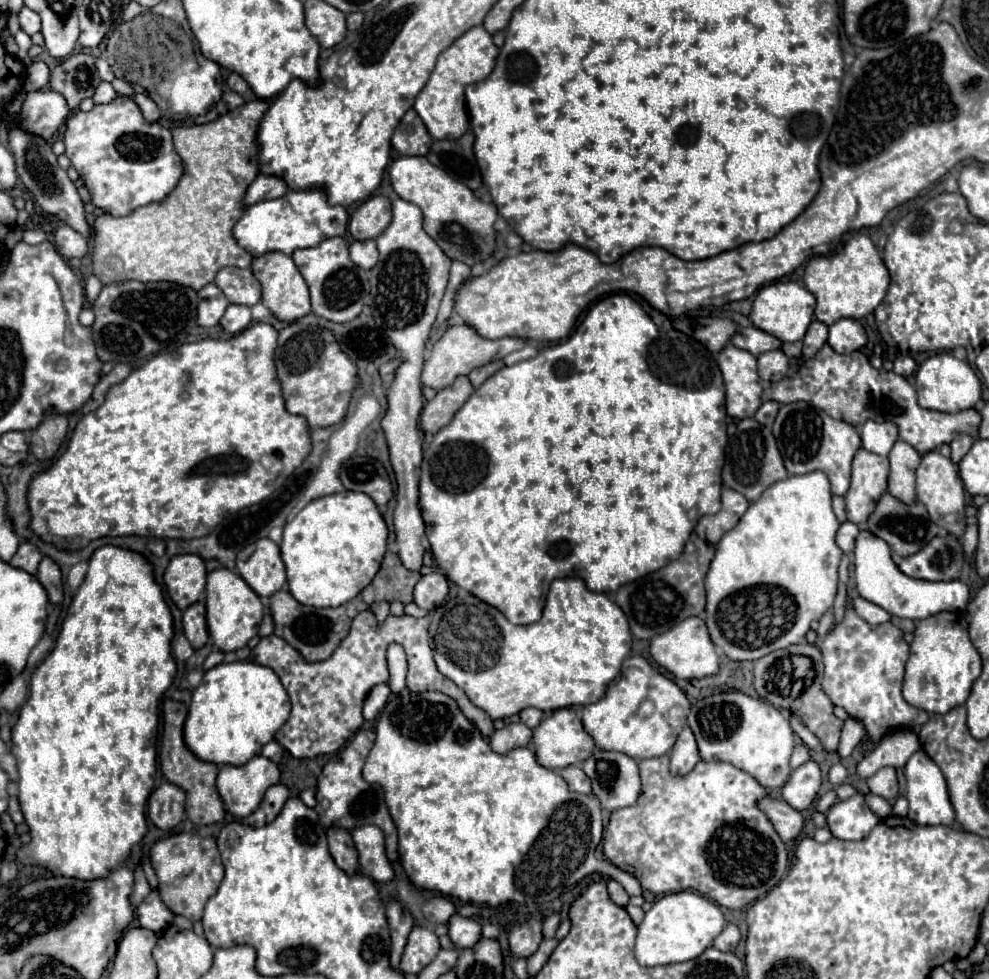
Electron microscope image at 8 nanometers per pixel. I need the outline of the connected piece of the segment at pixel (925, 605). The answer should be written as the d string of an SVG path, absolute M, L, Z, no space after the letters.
M860 532L856 538L854 548L854 578L856 578L856 590L862 598L868 602L874 602L882 606L886 612L908 618L908 620L924 620L928 616L934 616L938 612L962 612L966 610L970 592L968 586L960 580L952 582L928 582L928 580L916 580L900 572L900 568L890 558L890 548L884 544L884 540L876 540L870 532Z

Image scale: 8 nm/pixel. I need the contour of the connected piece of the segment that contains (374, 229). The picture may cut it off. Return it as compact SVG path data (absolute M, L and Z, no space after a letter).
M372 196L360 204L348 222L348 232L354 240L374 240L392 220L390 200L386 196Z

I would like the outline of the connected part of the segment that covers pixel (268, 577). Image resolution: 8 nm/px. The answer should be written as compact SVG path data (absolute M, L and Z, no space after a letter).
M262 538L246 548L242 548L236 556L238 574L258 596L272 596L286 582L286 568L280 558L280 548L270 540Z

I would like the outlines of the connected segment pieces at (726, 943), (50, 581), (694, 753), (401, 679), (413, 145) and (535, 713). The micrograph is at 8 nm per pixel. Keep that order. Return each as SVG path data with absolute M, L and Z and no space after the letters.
M726 924L726 928L722 930L722 934L714 940L714 948L718 948L720 952L734 952L734 948L740 942L740 930L736 924Z
M42 558L36 578L44 586L44 590L48 592L50 602L54 606L58 606L62 602L62 574L60 574L60 568L50 558Z
M688 726L682 728L682 732L676 738L676 744L670 750L670 772L674 776L688 774L700 760L700 752L696 746L696 738Z
M398 644L388 648L388 668L390 668L390 692L400 694L406 688L406 656Z
M410 108L392 136L392 146L402 156L426 156L430 144L432 144L432 136L428 134L420 116Z
M524 708L518 716L520 716L520 722L526 724L528 728L536 728L536 724L540 724L542 720L542 712L538 708Z

